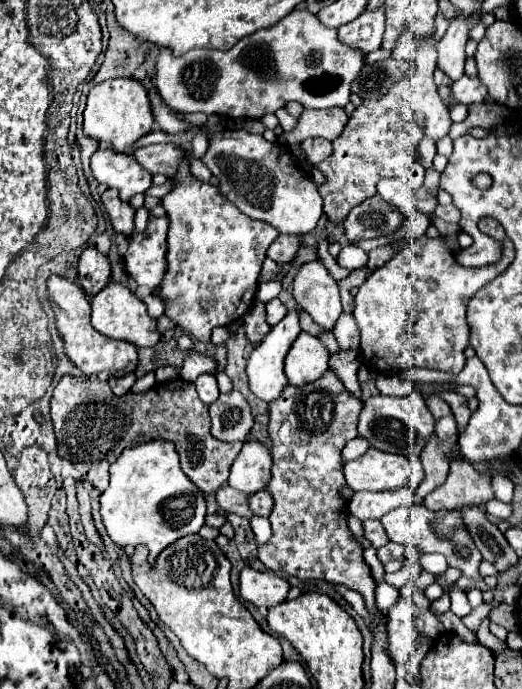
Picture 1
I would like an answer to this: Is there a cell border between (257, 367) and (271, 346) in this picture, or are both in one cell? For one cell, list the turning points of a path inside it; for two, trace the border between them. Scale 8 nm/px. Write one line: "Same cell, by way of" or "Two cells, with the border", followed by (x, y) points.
Same cell, by way of (268, 360)

